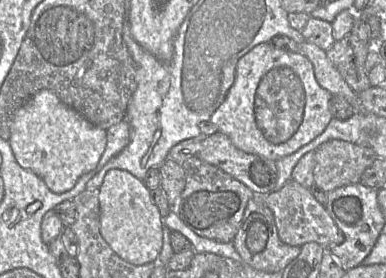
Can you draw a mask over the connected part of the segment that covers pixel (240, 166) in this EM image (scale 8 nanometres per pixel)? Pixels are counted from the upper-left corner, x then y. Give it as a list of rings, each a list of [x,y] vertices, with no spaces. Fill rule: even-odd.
[[[221,132],[202,136],[197,156],[240,181],[257,196],[266,196],[274,190],[276,161],[239,150]]]

